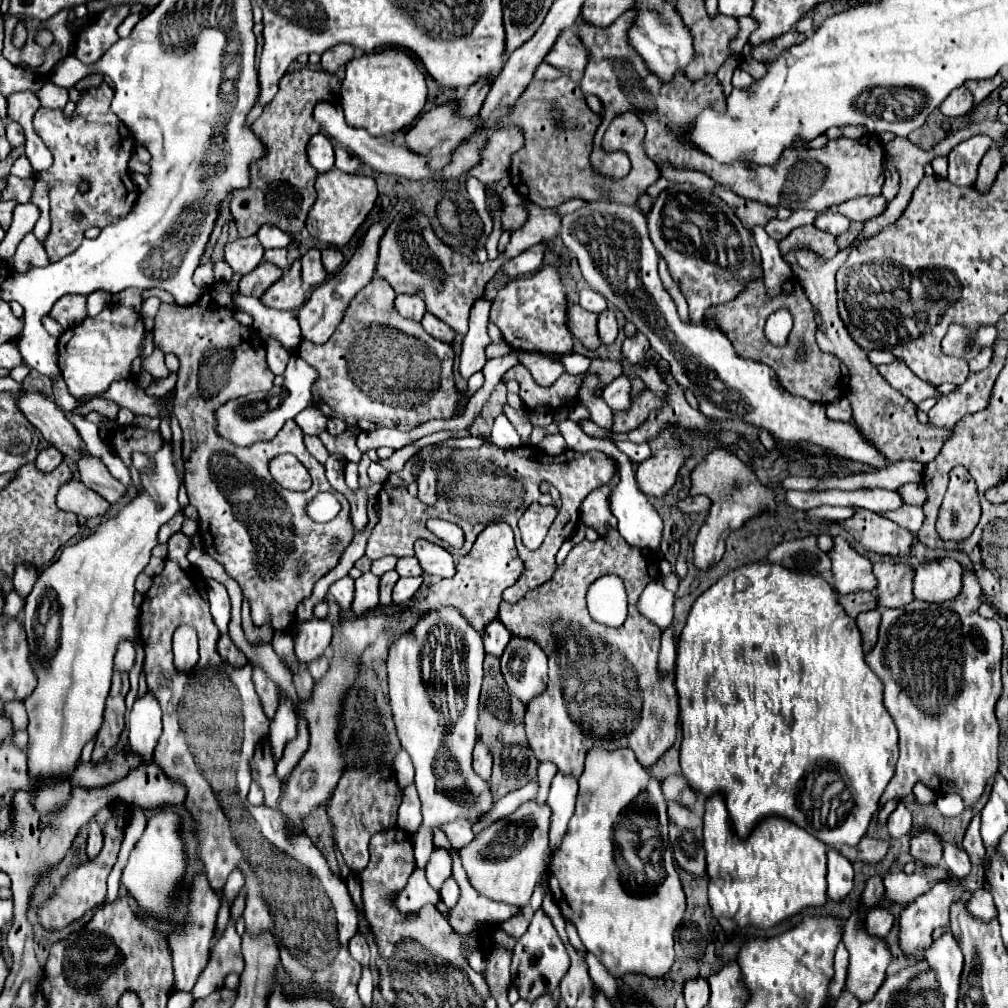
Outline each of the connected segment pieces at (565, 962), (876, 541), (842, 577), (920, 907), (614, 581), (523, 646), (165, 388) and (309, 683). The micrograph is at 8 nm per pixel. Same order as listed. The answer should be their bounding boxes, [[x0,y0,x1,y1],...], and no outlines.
[[510,910,570,1002],[840,508,916,556],[828,536,876,594],[900,864,984,952],[586,574,626,628],[500,636,548,704],[145,373,177,398],[293,664,315,701]]

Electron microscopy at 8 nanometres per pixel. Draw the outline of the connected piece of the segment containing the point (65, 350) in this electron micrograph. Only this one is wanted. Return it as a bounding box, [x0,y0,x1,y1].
[58,302,144,402]

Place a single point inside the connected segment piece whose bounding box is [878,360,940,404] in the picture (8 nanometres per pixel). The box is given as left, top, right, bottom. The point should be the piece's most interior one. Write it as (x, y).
(898, 375)

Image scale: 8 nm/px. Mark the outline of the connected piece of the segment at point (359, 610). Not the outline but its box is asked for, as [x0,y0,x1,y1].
[352,572,380,614]

